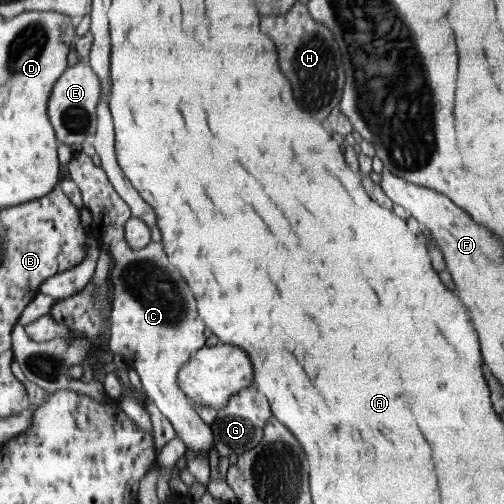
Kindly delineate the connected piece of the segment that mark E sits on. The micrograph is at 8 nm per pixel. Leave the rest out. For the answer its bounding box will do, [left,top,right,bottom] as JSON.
[47,58,102,145]

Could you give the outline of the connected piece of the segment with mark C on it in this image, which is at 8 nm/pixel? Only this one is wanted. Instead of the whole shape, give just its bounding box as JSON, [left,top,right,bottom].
[68,151,213,454]

